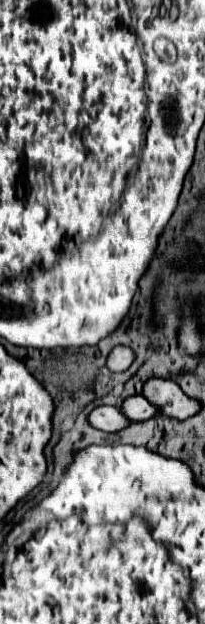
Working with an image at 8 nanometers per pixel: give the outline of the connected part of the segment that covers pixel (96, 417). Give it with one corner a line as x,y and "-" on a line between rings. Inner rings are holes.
96,407
92,413
90,413
90,421
94,423
96,429
102,429
102,431
108,431
108,433
118,433
122,429
126,429
132,421
116,407

